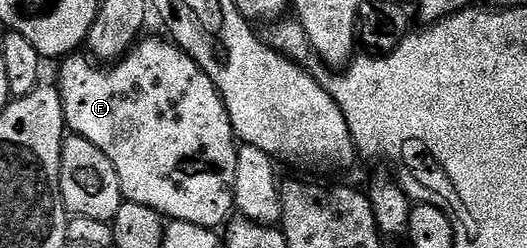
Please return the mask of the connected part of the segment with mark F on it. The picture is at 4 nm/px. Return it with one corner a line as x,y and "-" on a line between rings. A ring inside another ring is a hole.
166,37
146,38
136,41
126,56
106,68
87,56
62,59
57,89
66,129
74,137
97,144
97,148
109,156
109,164
113,164
117,172
126,201
145,204
145,208
153,208
167,220
222,227
235,210
239,159
239,146
229,112
216,92
213,80
209,80
202,68
174,41

